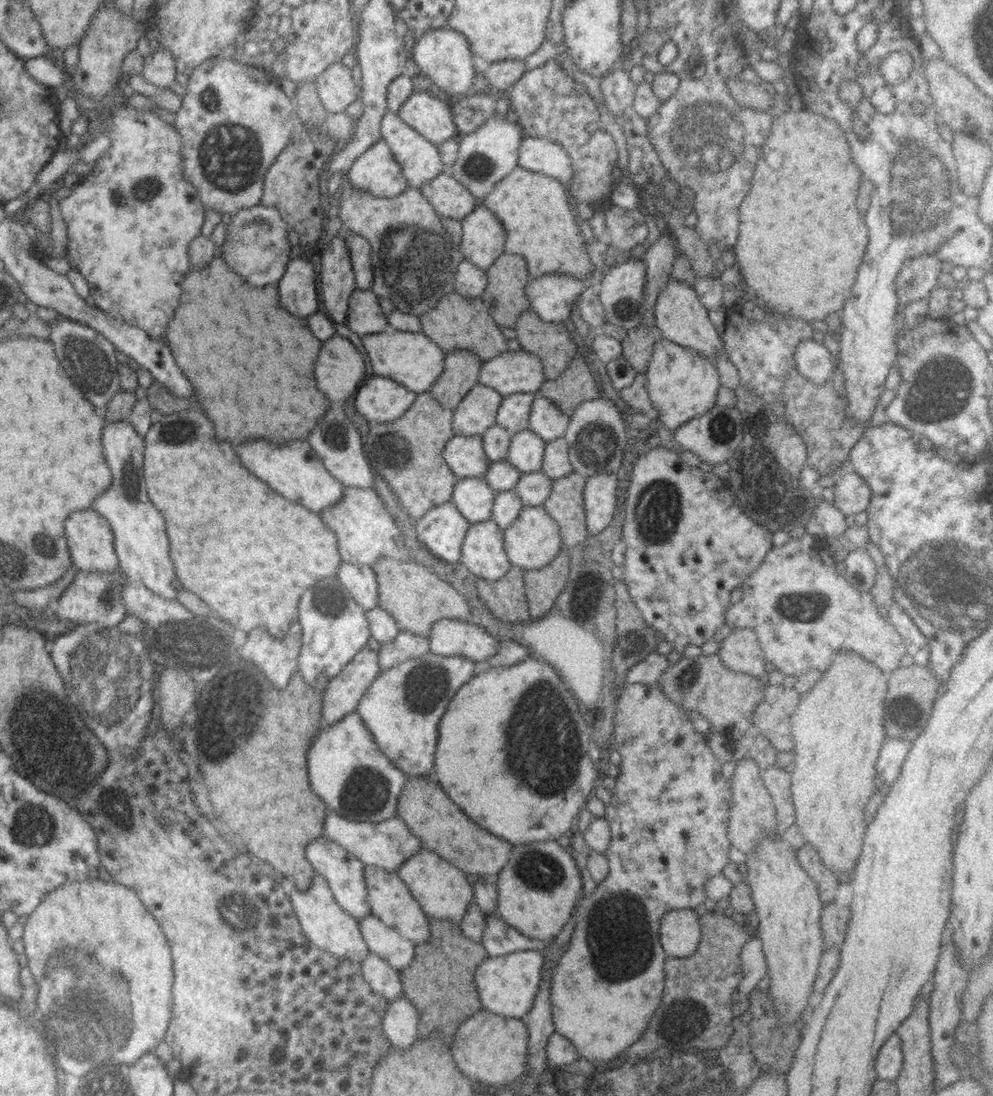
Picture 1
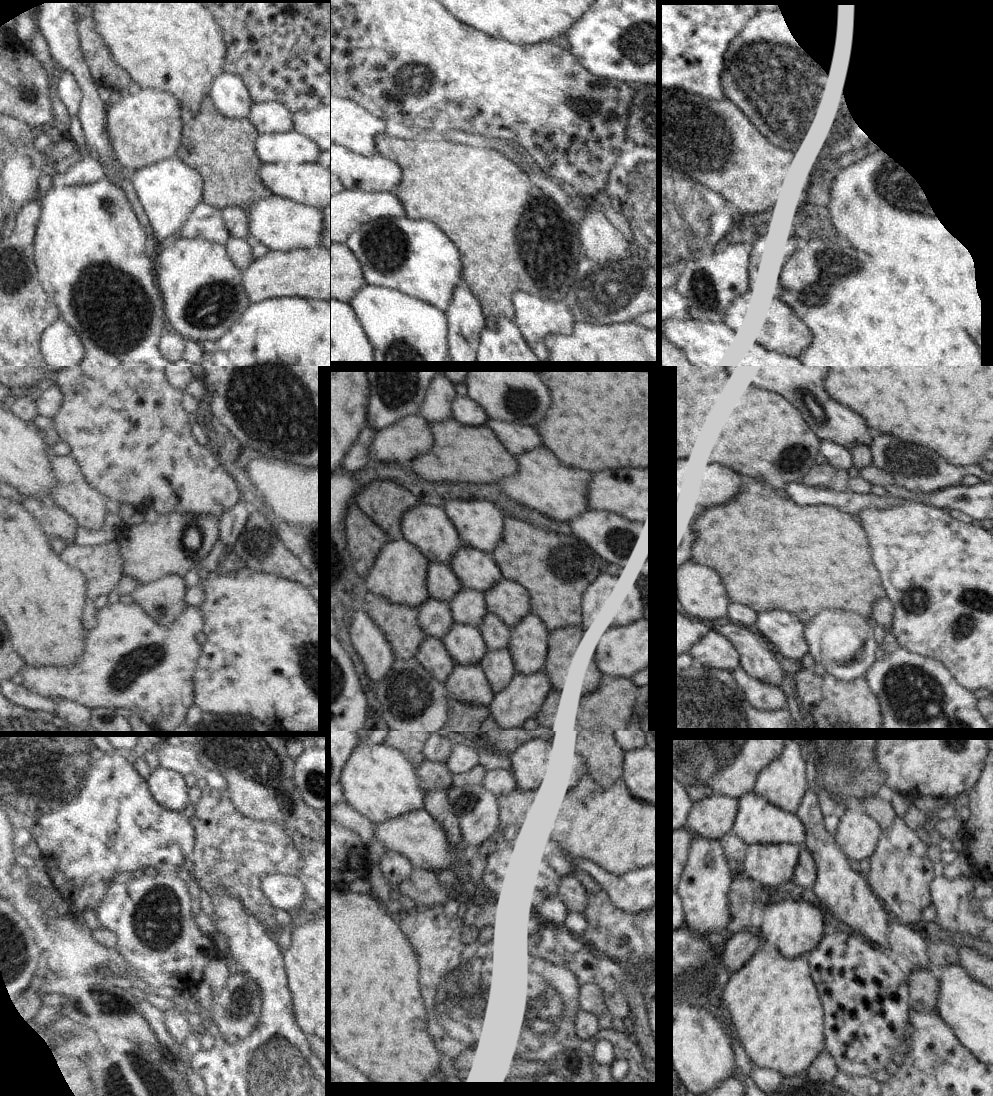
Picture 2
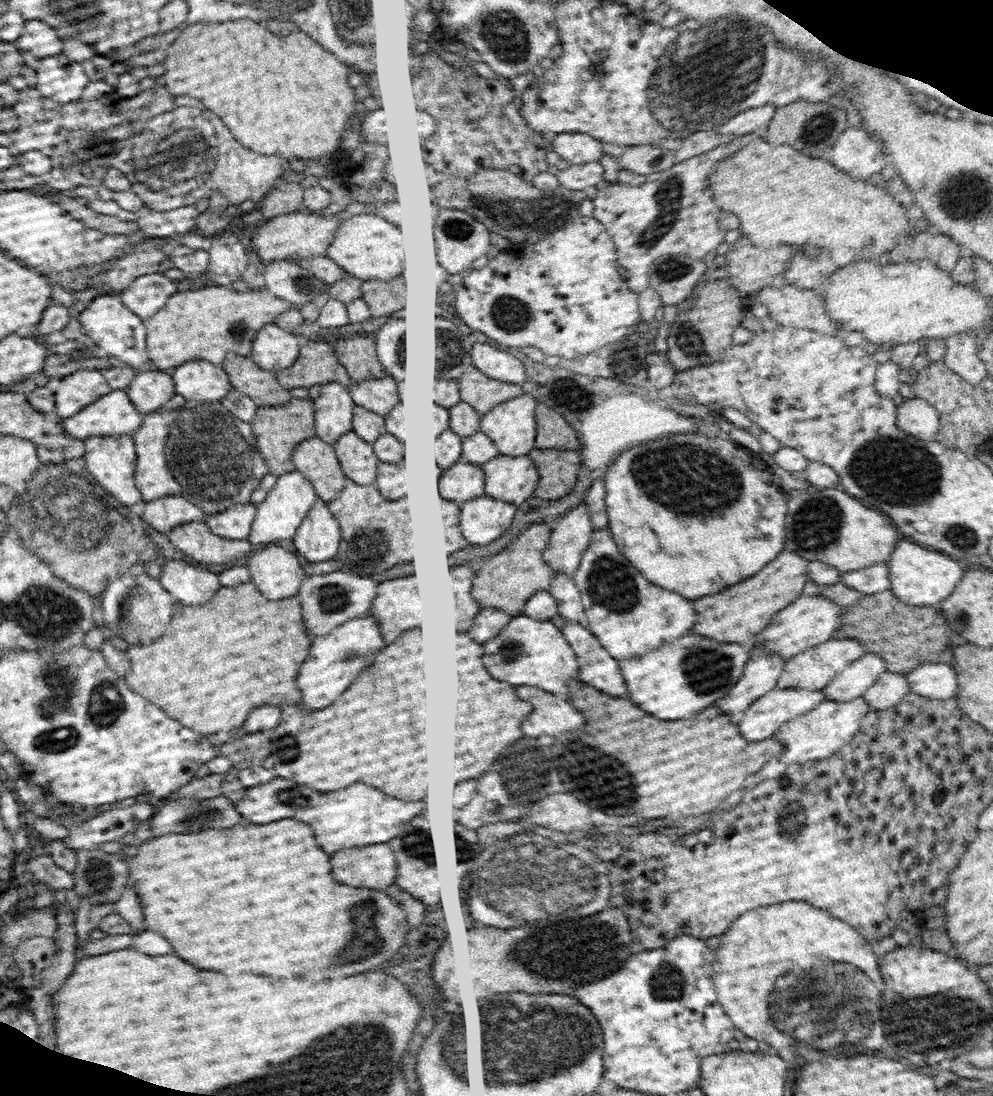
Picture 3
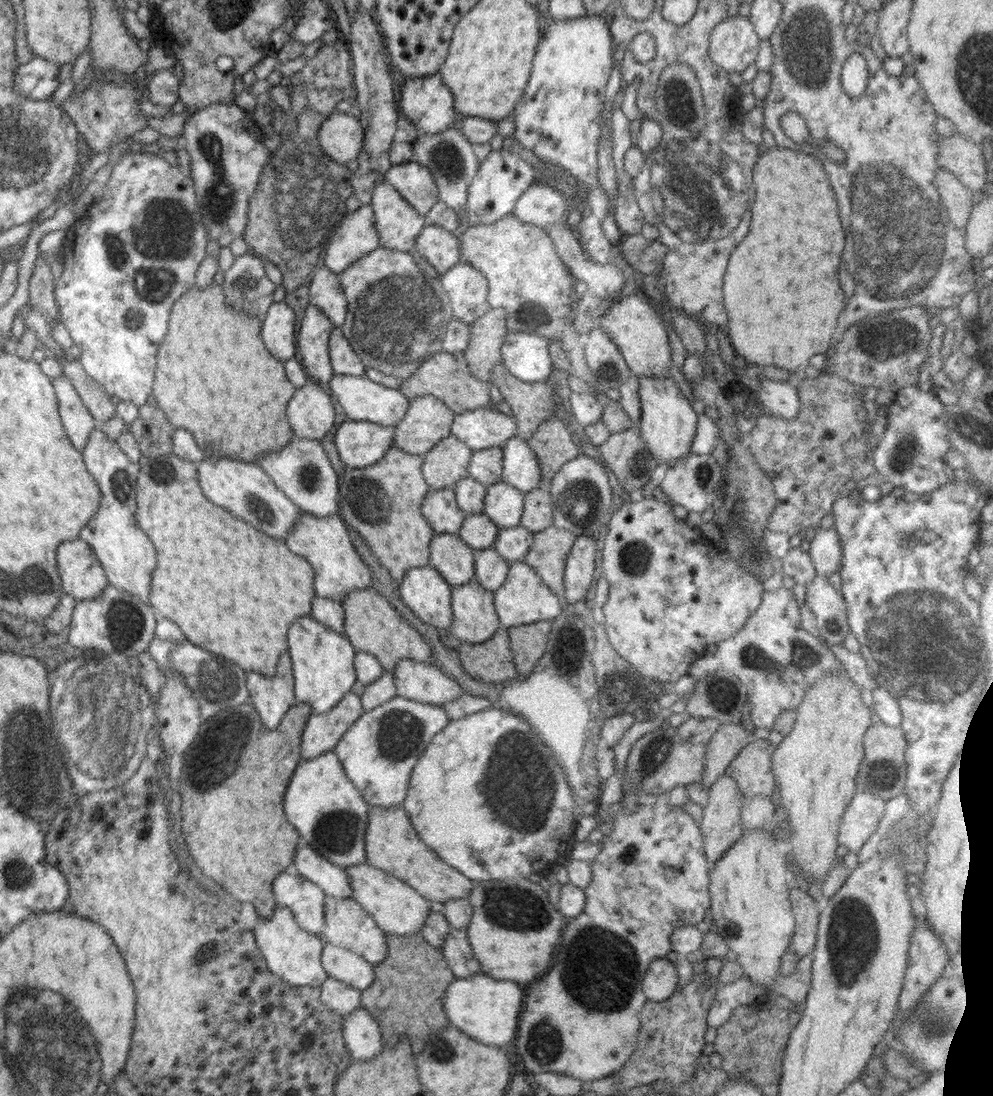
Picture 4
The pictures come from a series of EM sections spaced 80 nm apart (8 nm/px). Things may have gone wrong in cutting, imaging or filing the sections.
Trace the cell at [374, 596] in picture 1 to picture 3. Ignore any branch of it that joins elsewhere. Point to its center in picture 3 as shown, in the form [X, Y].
[487, 624]

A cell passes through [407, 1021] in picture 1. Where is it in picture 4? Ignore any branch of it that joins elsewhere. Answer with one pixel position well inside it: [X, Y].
[363, 1034]

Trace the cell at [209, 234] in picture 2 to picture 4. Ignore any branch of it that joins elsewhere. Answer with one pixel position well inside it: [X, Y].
[456, 949]

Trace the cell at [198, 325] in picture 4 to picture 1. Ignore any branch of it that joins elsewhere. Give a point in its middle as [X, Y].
[252, 363]

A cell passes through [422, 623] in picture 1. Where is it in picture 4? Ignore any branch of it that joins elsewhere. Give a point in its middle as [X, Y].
[372, 625]

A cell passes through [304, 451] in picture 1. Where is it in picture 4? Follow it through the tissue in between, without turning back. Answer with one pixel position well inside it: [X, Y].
[247, 491]

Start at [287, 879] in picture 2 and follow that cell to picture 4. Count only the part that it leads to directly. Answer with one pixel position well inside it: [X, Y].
[780, 398]

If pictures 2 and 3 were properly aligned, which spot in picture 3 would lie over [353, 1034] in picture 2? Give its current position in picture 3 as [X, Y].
[245, 45]

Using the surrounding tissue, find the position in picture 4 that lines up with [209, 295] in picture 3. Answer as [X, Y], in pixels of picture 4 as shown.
[561, 274]

